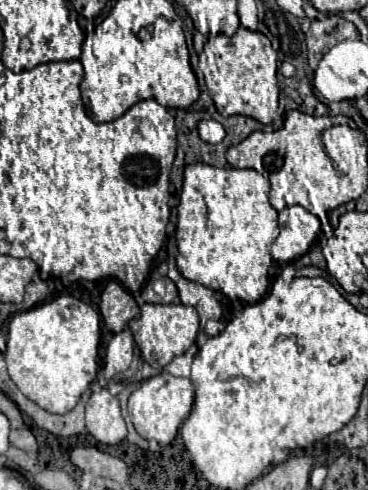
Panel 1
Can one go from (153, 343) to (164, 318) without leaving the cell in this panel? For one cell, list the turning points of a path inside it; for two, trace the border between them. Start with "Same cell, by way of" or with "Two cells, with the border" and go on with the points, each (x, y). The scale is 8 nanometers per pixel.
Same cell, by way of (152, 338), (148, 323)

